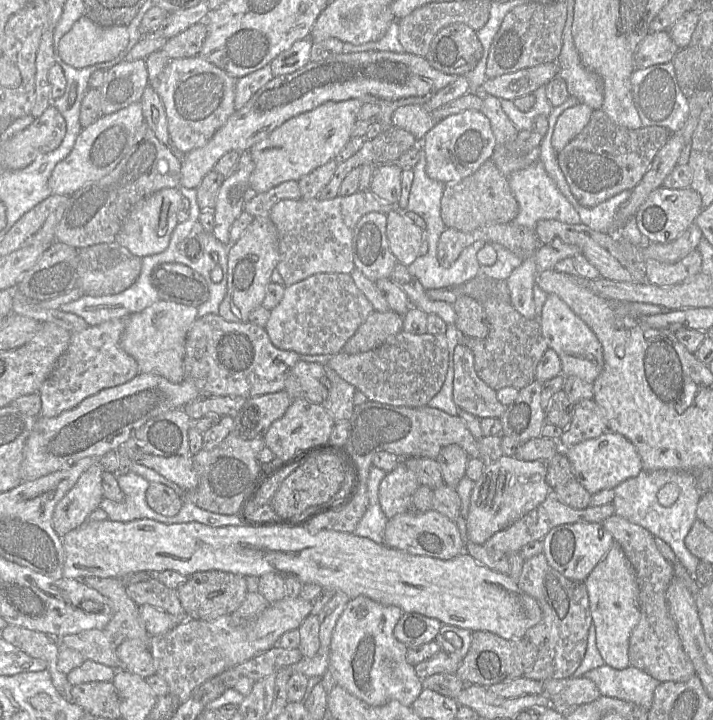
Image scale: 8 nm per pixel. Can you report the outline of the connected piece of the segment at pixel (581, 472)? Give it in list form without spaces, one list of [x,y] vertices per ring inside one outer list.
[[[606,431],[597,438],[584,440],[566,450],[560,450],[567,456],[572,466],[574,478],[591,494],[604,489],[615,489],[623,481],[639,475],[642,471],[642,461],[635,446],[623,435]]]

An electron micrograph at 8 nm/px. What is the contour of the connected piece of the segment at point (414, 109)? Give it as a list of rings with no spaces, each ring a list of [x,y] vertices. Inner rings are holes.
[[[411,104],[397,108],[392,117],[393,125],[410,132],[421,143],[426,133],[437,121],[432,112],[422,104]]]

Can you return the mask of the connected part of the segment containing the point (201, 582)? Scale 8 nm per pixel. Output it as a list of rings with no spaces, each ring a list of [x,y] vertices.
[[[210,570],[196,572],[176,589],[179,601],[187,619],[211,621],[222,615],[230,615],[237,610],[247,595],[244,576],[228,572]]]

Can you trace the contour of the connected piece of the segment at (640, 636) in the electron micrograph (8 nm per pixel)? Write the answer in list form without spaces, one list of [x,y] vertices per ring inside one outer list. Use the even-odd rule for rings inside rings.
[[[616,514],[603,521],[615,542],[625,552],[637,578],[640,620],[629,639],[629,666],[635,667],[661,682],[685,682],[696,675],[695,668],[685,653],[677,625],[671,617],[666,601],[666,591],[674,578],[672,565],[657,548],[654,536],[640,525]]]

